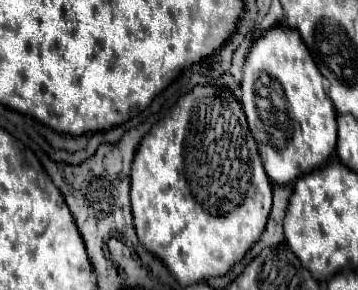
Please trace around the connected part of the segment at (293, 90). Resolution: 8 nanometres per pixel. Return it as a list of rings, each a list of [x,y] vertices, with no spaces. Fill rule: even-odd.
[[[272,27],[260,39],[254,41],[254,45],[246,57],[240,101],[242,101],[242,109],[246,113],[246,119],[248,119],[248,127],[258,143],[258,153],[260,153],[262,165],[274,185],[294,183],[294,179],[298,179],[298,175],[304,175],[306,171],[314,171],[314,169],[326,165],[326,161],[335,151],[337,114],[324,89],[324,81],[326,79],[314,65],[306,45],[302,43],[298,31],[294,31],[294,29]]]

